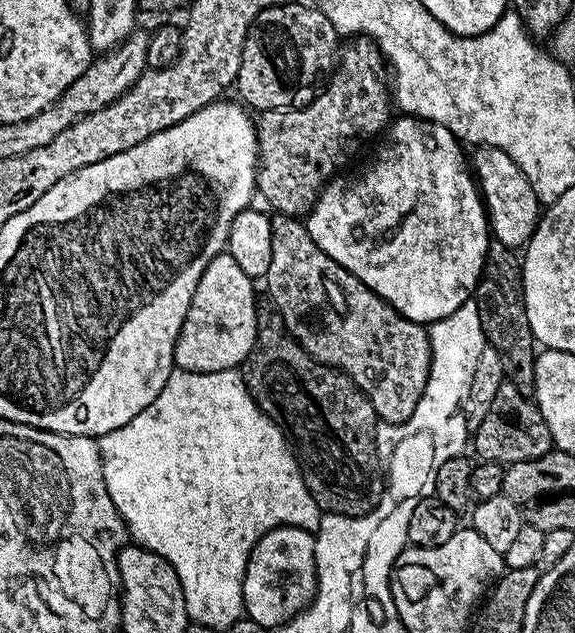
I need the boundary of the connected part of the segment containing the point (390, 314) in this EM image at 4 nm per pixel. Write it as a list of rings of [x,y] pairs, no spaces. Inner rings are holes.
[[[274,213],[270,217],[269,223],[271,224],[271,240],[268,244],[271,248],[271,264],[267,264],[263,285],[269,289],[269,298],[273,301],[270,302],[272,309],[280,314],[283,324],[289,330],[289,334],[314,360],[323,363],[324,366],[334,366],[336,370],[343,371],[364,392],[367,400],[371,400],[377,417],[382,423],[403,423],[407,421],[412,412],[414,412],[416,405],[419,404],[420,397],[424,394],[424,389],[427,388],[429,366],[432,360],[432,346],[429,343],[428,329],[420,322],[407,320],[407,316],[403,316],[398,310],[391,308],[389,302],[385,302],[375,292],[371,292],[371,288],[367,288],[367,284],[363,284],[363,280],[351,276],[351,272],[347,272],[347,268],[335,264],[335,260],[331,260],[331,256],[327,256],[327,252],[323,252],[319,248],[319,244],[315,244],[315,240],[311,240],[304,221],[298,220],[292,214]]]

